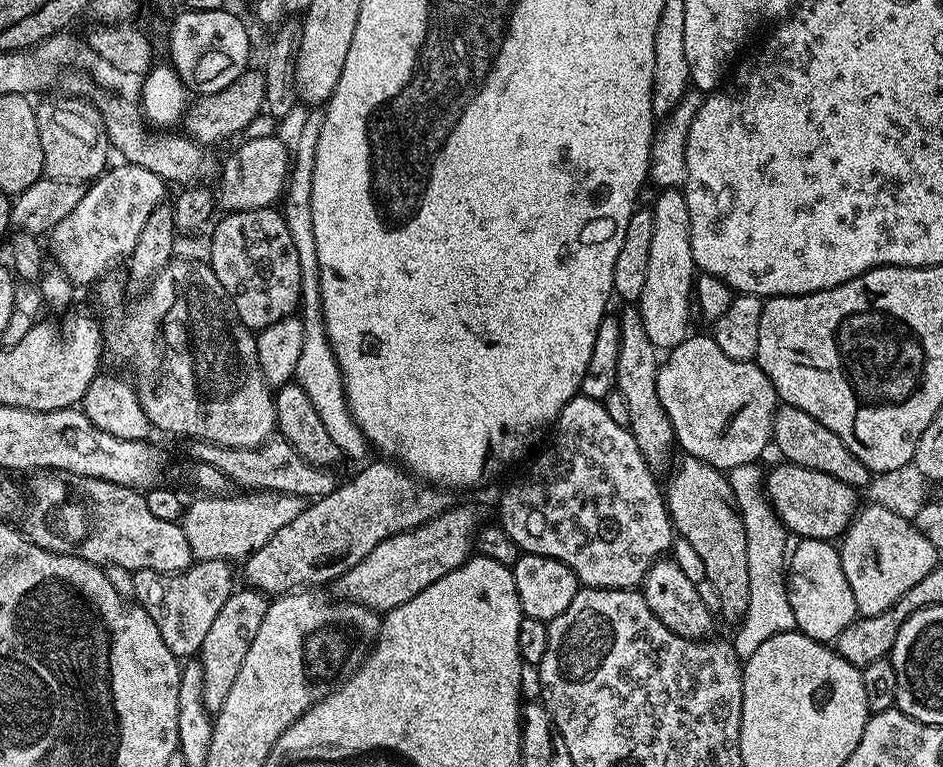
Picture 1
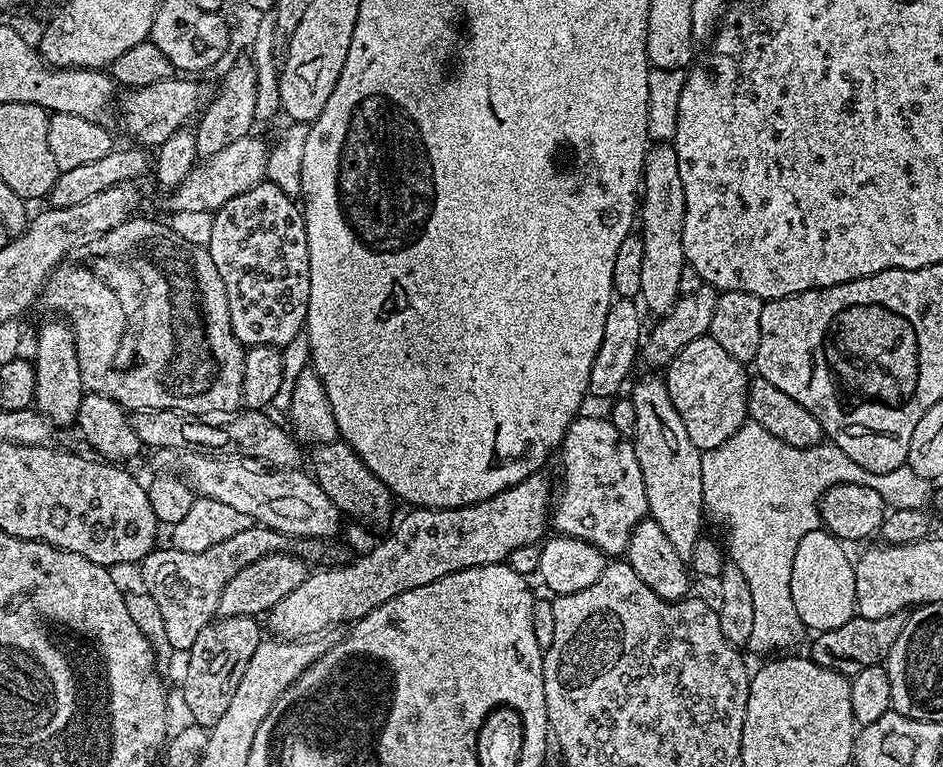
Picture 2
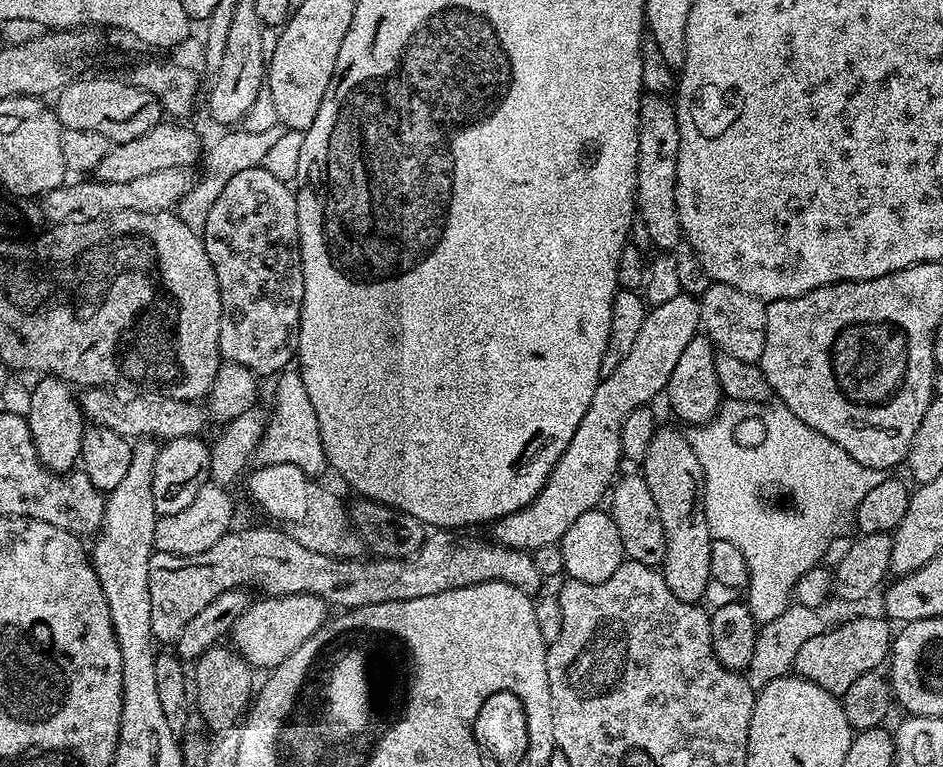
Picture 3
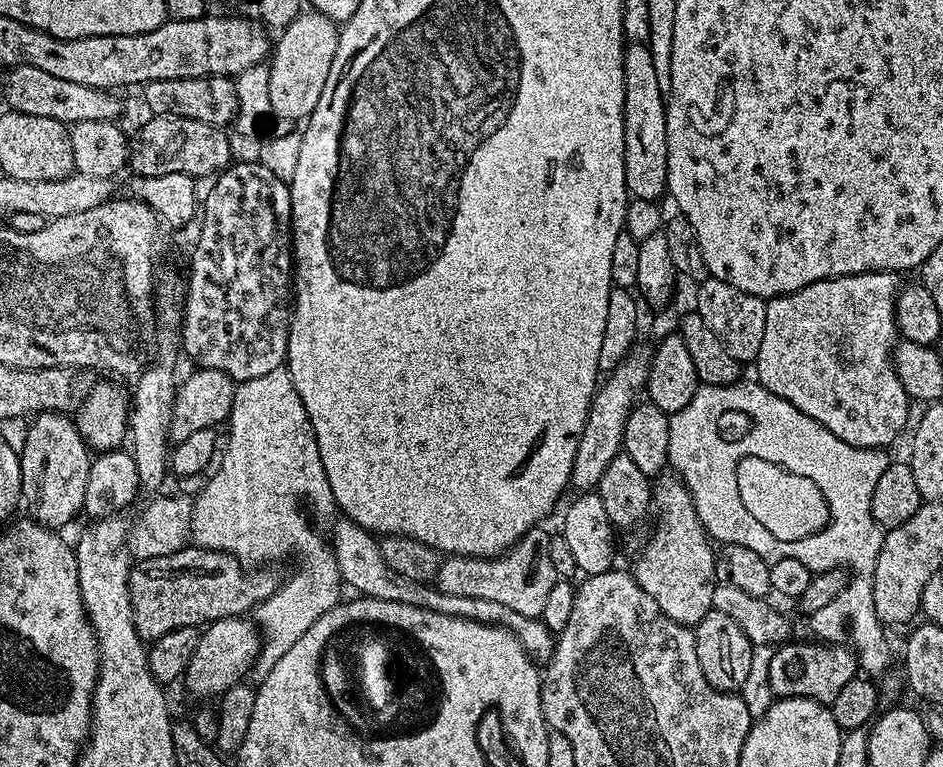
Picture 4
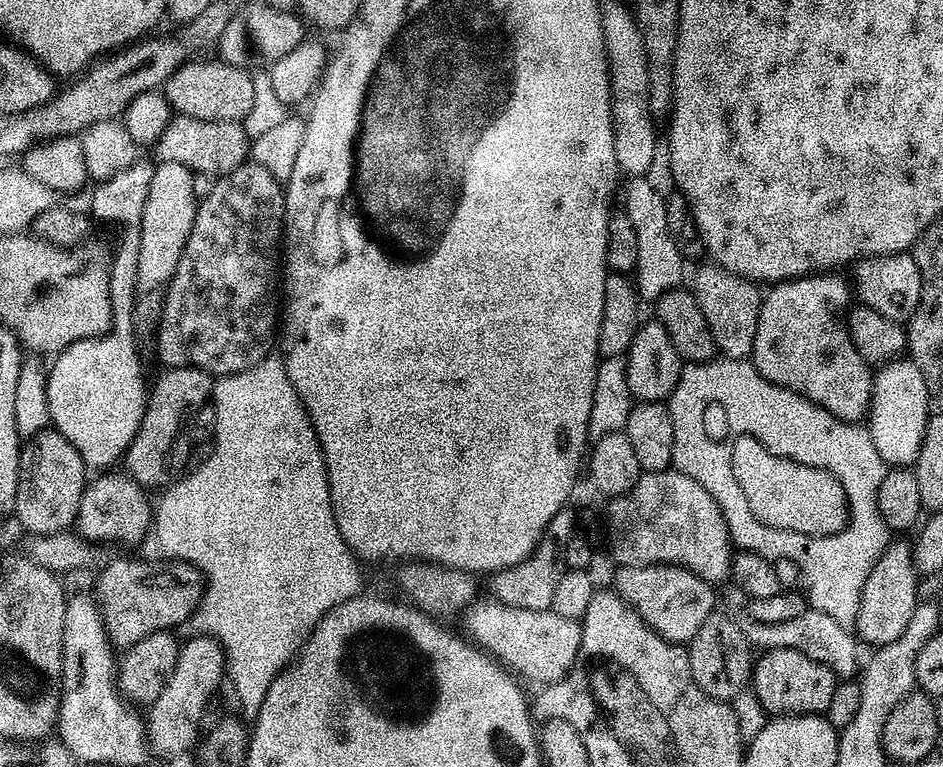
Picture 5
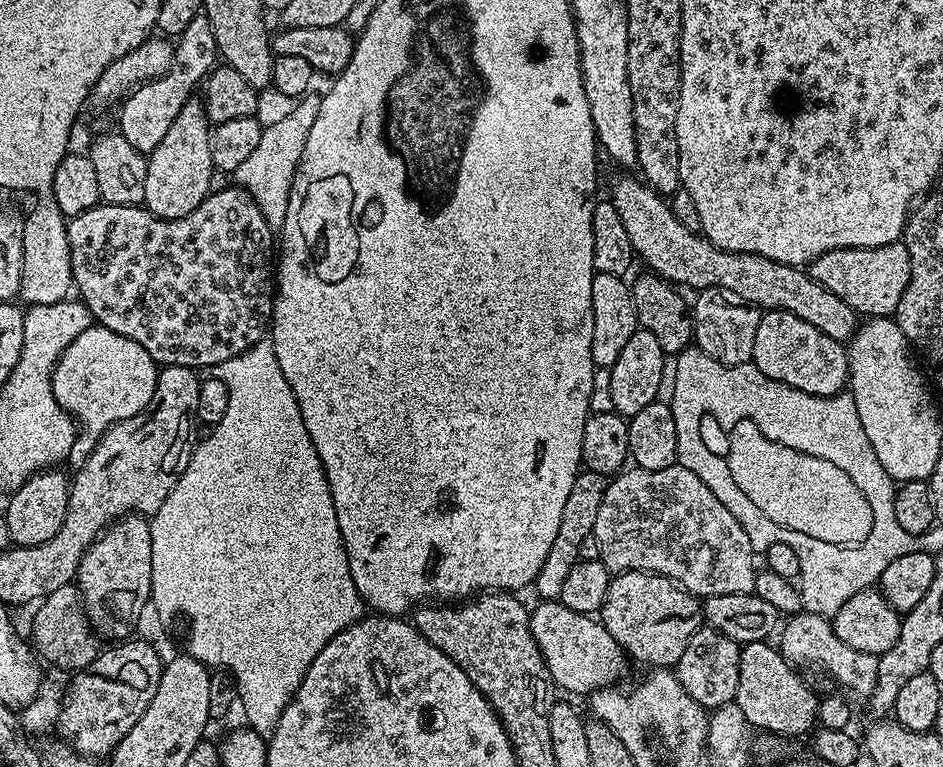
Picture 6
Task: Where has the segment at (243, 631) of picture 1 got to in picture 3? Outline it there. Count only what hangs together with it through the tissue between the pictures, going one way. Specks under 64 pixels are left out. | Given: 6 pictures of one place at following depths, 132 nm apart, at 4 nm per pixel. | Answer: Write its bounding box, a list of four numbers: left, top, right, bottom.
[194,646,254,734]

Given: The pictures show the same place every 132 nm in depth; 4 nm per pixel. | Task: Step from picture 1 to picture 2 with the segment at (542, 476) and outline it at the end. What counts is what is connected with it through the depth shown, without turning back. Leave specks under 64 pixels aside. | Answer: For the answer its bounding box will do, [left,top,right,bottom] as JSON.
[550,414,648,558]

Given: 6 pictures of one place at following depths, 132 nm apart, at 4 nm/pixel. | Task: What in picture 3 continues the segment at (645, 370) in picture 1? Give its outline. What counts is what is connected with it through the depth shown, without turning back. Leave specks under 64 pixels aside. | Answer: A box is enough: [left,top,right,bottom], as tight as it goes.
[642,427,713,604]

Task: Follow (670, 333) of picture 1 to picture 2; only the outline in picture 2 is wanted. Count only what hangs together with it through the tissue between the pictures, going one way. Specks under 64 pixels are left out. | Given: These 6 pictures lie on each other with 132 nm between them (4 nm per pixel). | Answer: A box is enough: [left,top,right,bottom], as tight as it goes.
[638,142,686,318]

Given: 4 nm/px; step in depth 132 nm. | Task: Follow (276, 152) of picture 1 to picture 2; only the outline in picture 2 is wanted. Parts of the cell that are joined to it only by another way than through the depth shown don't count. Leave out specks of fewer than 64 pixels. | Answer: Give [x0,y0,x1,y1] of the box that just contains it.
[168,134,268,213]

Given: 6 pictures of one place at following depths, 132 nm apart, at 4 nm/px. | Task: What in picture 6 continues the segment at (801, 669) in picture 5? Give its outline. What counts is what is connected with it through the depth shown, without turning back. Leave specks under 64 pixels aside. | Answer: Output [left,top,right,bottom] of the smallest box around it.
[735,640,820,738]

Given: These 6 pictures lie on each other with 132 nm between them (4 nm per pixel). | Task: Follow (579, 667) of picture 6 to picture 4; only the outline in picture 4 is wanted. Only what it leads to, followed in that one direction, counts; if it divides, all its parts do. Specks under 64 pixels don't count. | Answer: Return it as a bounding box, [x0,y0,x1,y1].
[330,518,554,662]

